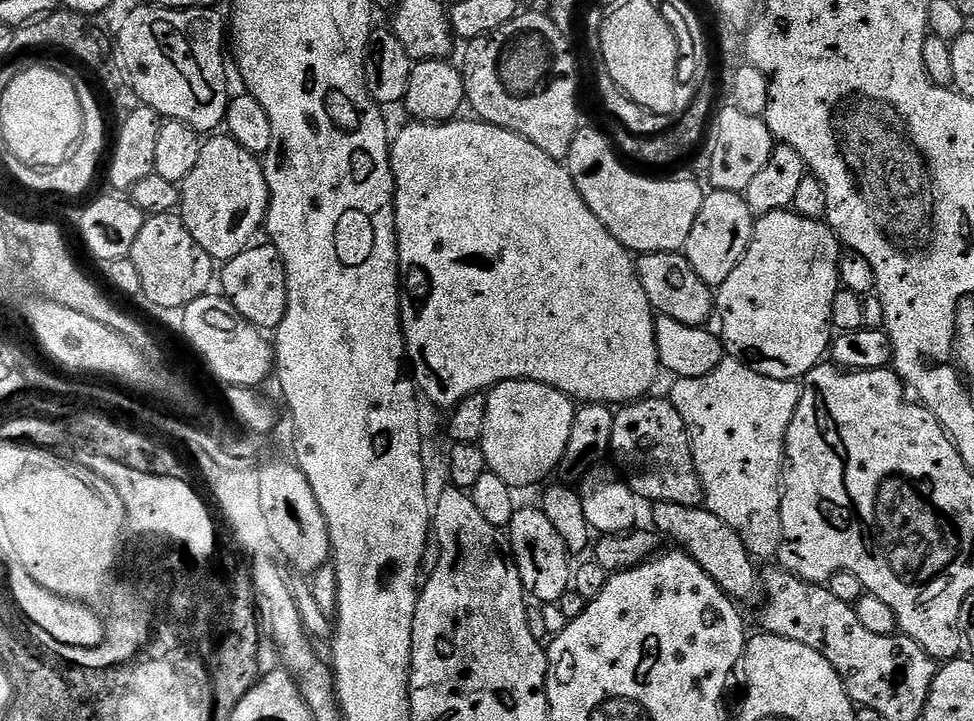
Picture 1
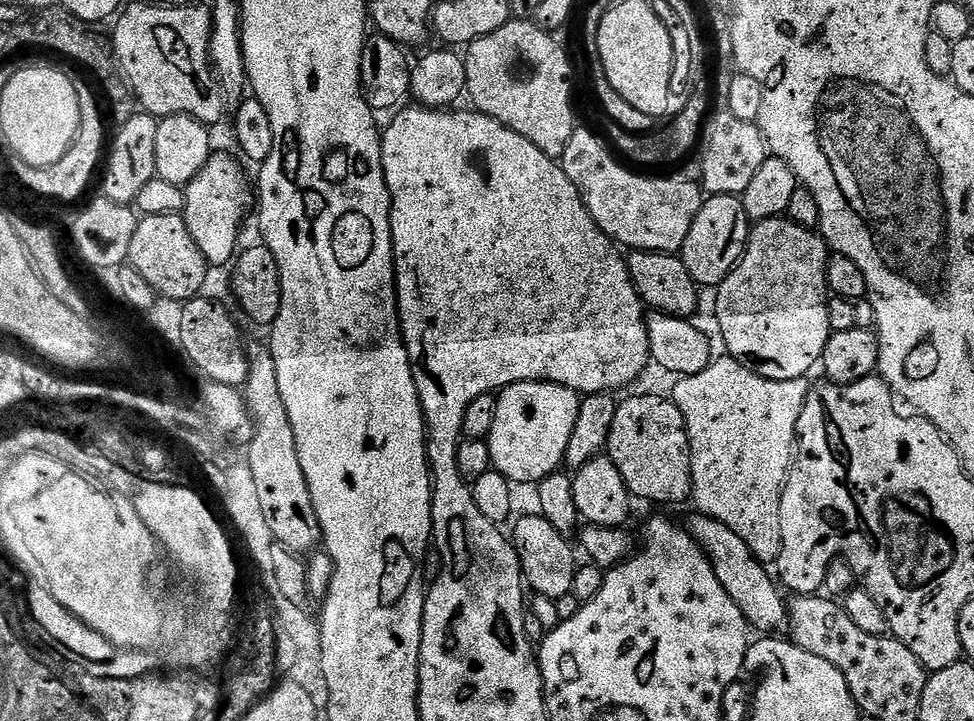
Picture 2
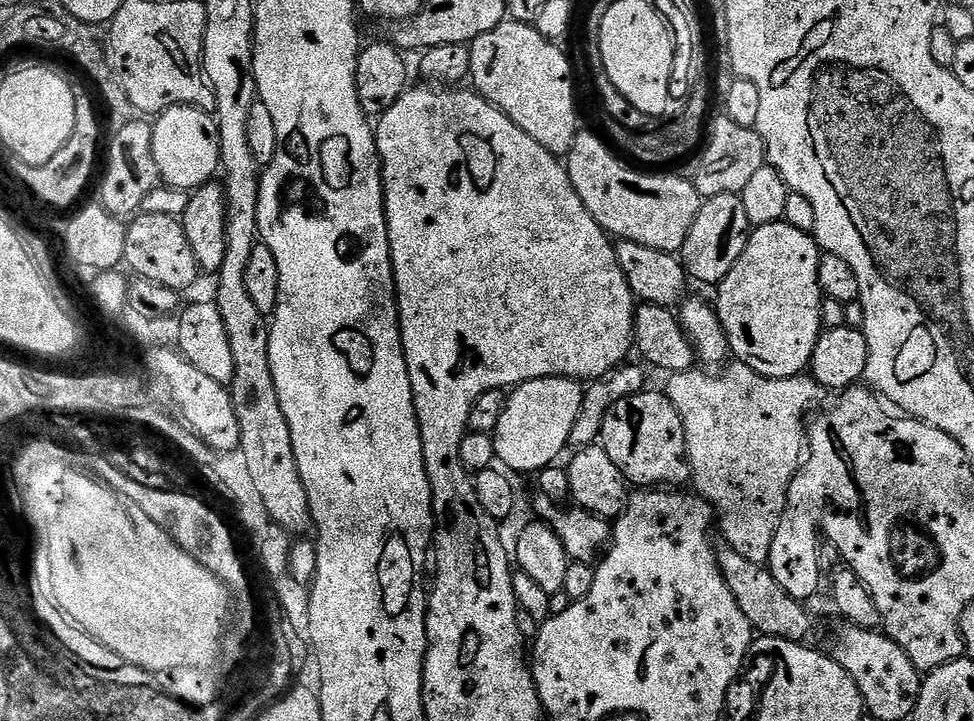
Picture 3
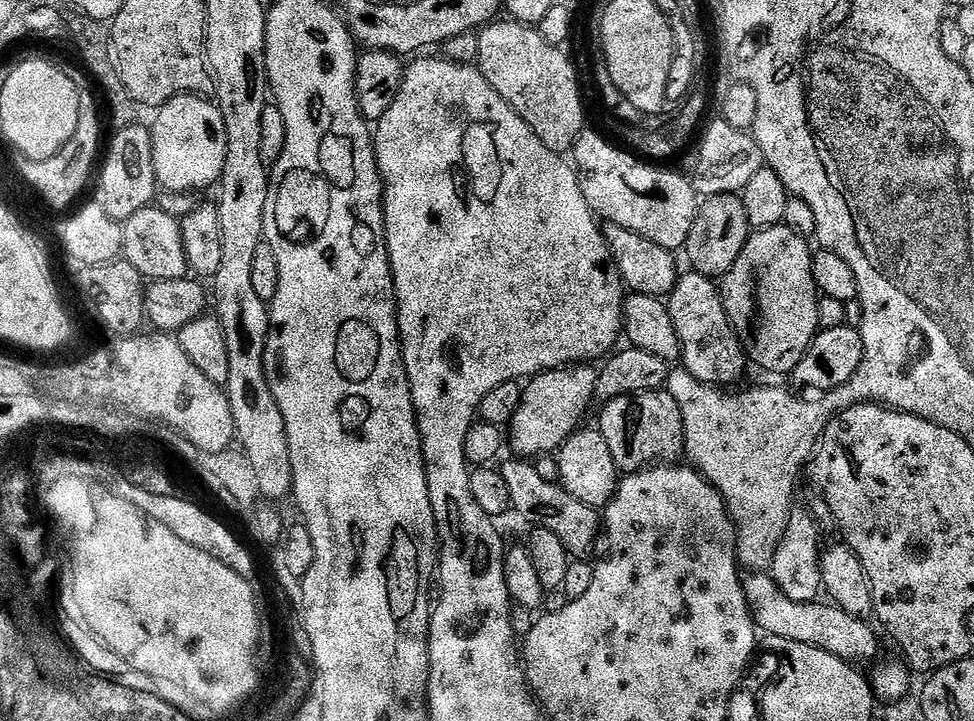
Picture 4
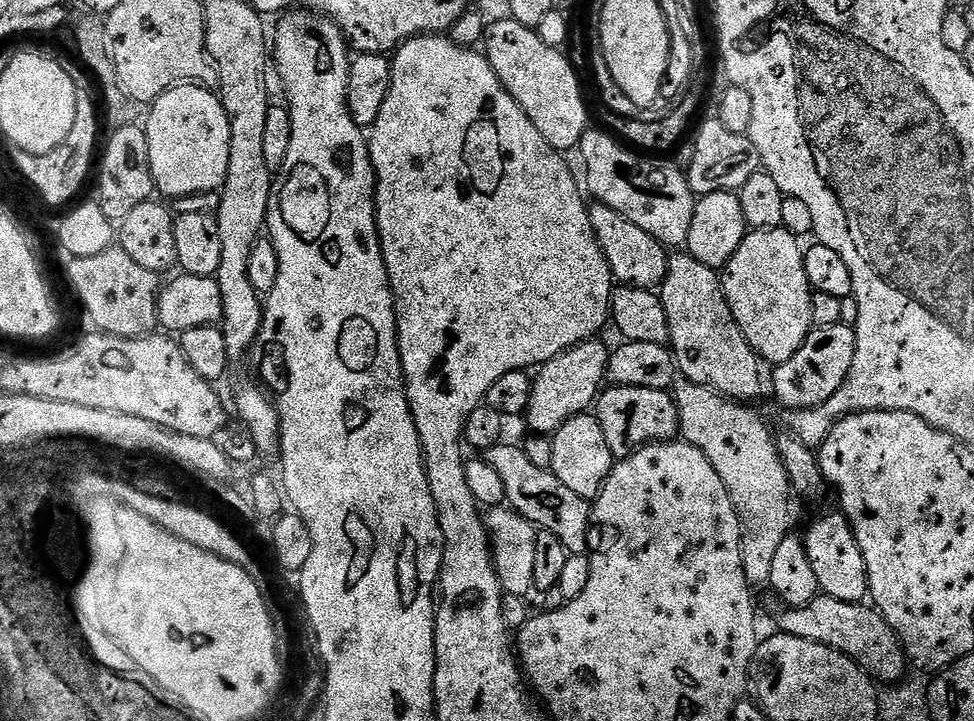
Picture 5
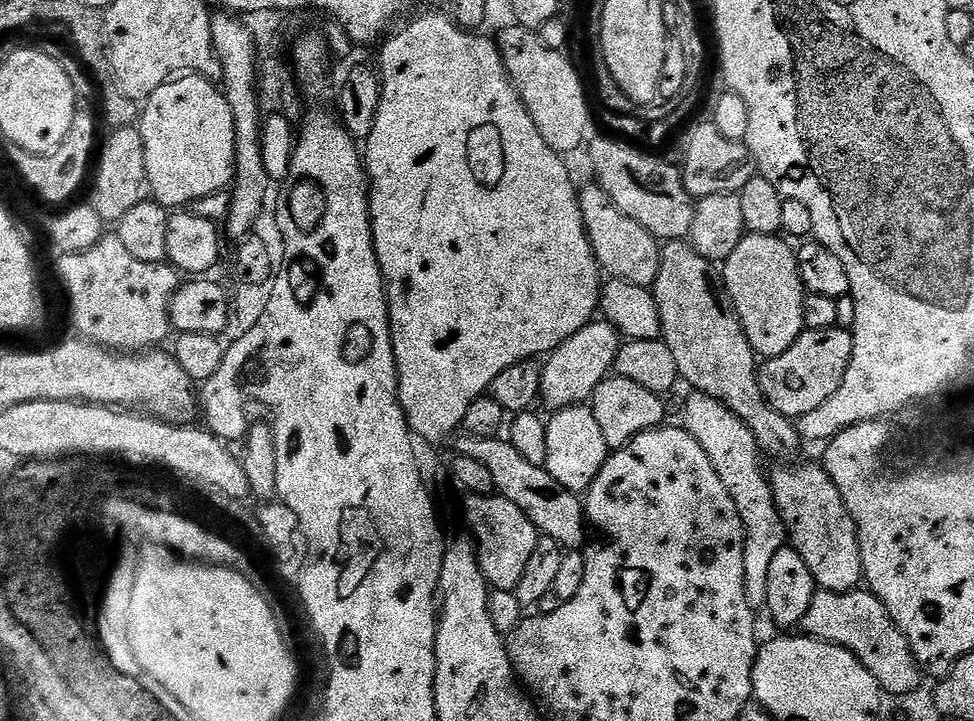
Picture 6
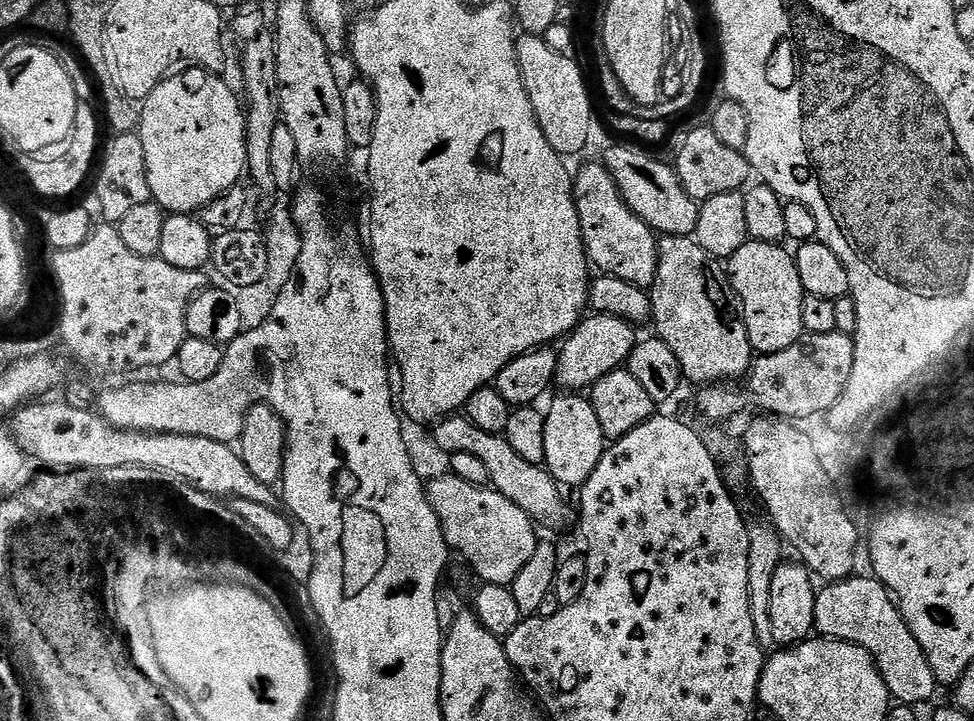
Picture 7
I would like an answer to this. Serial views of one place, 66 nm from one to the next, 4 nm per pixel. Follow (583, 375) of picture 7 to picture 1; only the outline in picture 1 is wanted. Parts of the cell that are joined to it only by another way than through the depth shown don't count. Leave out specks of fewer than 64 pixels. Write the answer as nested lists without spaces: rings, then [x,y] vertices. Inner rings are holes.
[[[504,380],[487,393],[488,409],[484,423],[484,436],[479,446],[486,454],[488,471],[494,473],[513,490],[528,488],[531,484],[540,484],[552,471],[564,463],[566,446],[570,442],[572,427],[576,421],[577,405],[571,396],[551,388],[548,384],[539,384],[537,380]]]

